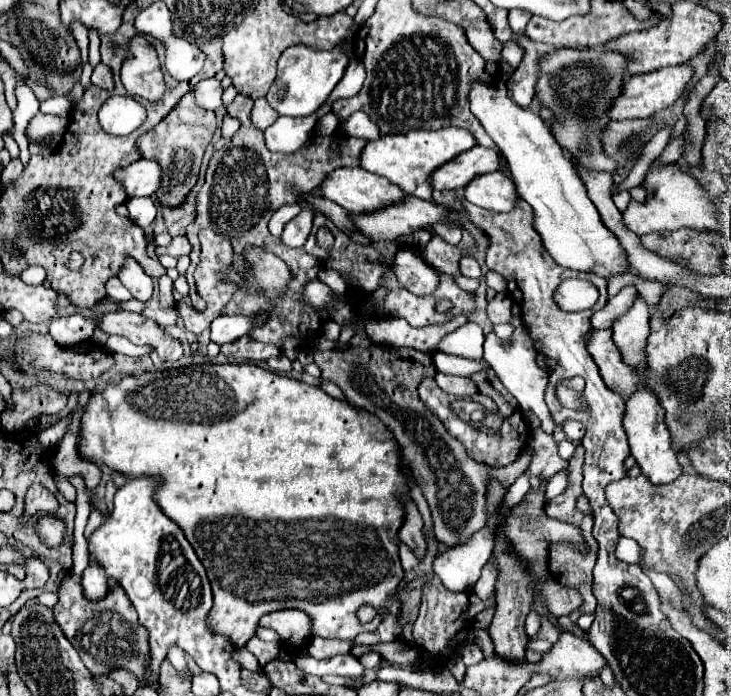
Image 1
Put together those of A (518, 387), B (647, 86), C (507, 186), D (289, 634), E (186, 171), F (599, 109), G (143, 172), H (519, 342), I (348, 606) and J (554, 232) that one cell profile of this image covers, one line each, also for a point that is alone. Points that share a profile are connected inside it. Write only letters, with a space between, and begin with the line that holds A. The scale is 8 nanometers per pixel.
A H
B
C
D
E
F
G
I
J

